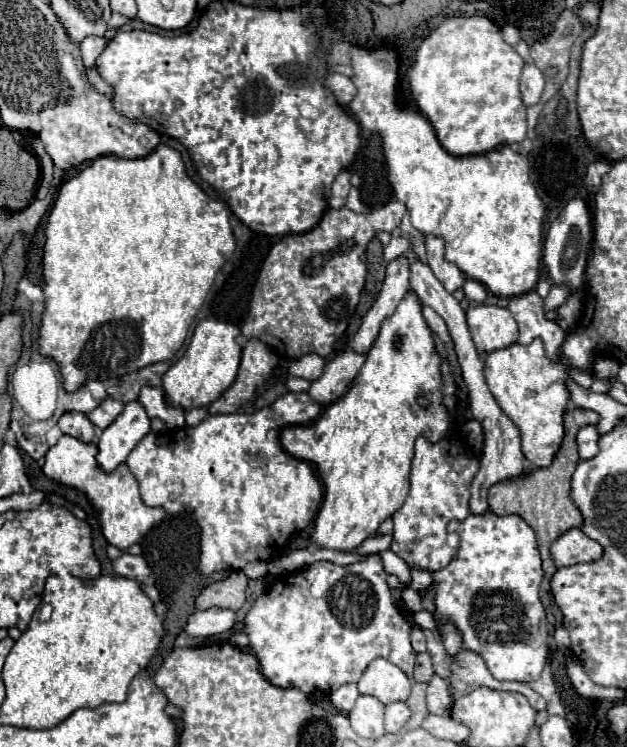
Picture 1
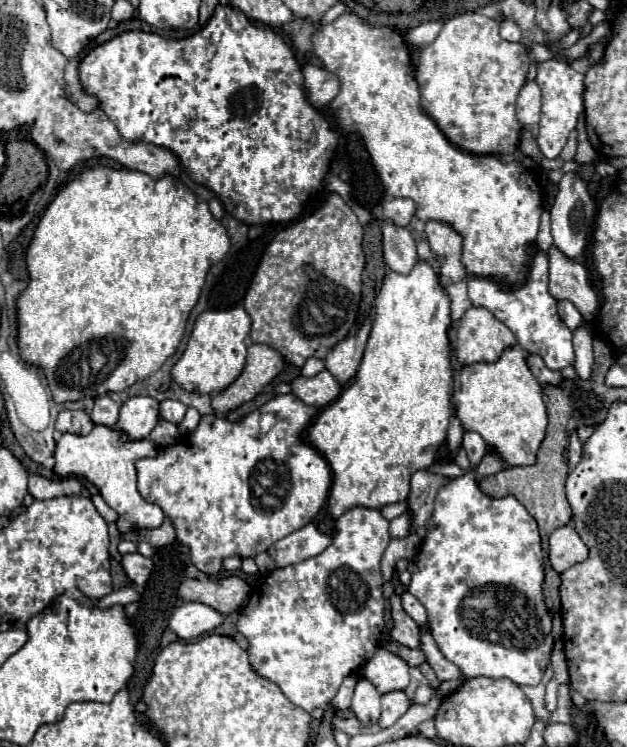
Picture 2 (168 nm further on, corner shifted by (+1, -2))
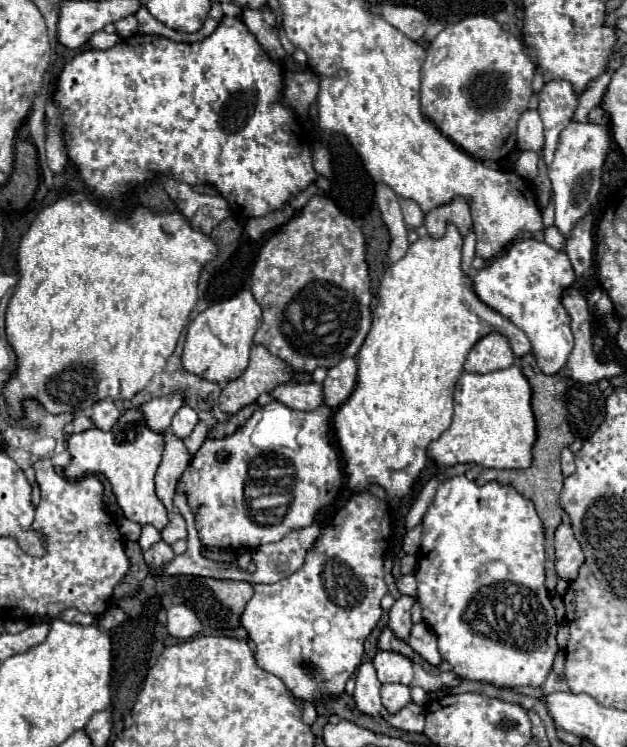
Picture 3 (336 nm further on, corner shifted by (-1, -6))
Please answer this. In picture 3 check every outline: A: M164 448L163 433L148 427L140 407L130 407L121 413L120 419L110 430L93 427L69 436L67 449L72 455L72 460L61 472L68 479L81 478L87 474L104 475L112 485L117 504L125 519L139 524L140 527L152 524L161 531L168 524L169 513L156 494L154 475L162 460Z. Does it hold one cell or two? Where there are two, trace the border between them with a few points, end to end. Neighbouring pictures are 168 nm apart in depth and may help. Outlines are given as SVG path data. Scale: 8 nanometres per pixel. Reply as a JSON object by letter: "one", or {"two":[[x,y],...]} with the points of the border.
{"A":"one"}

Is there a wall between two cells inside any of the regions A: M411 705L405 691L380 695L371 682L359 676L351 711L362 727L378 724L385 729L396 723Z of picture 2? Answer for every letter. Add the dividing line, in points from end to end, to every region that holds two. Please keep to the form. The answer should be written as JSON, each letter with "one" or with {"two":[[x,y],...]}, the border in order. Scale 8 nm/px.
{"A":{"two":[[381,695],[380,715],[377,723]]}}

